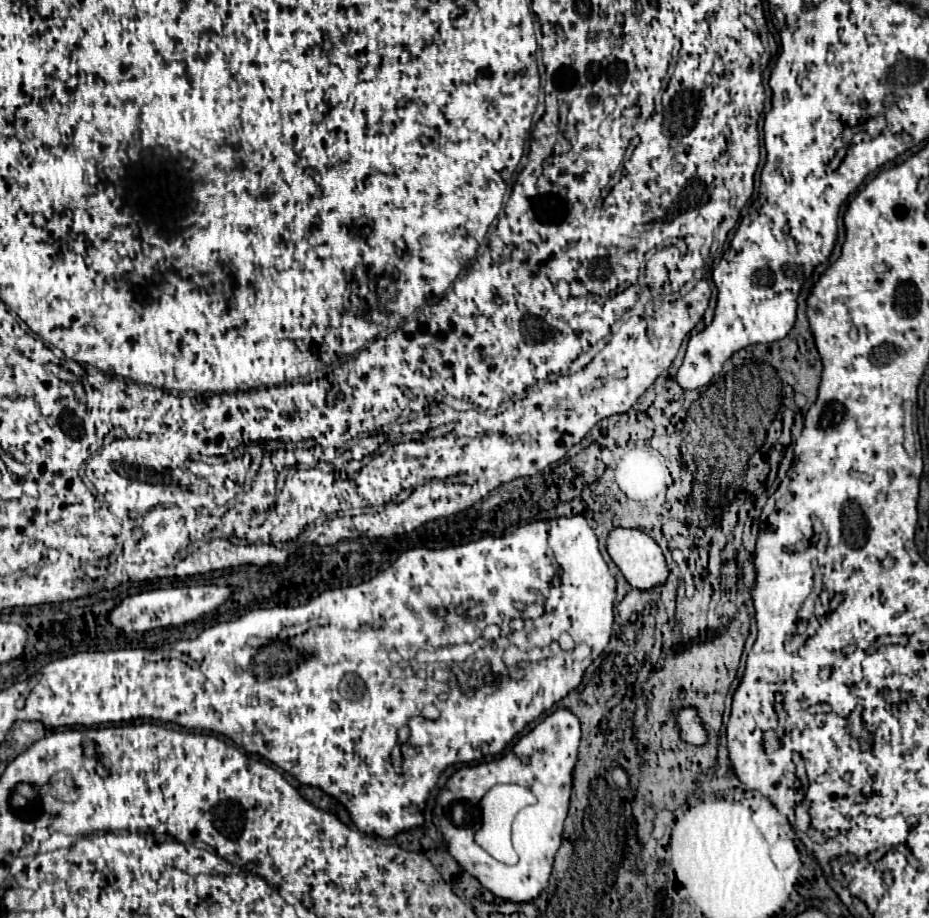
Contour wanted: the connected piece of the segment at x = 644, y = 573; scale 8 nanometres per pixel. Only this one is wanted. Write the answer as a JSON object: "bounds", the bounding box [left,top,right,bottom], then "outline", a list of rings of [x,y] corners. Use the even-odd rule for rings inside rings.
{"bounds":[607,528,667,588],"outline":[[[615,528],[609,532],[607,538],[607,552],[611,556],[611,560],[615,562],[615,566],[621,570],[621,574],[625,576],[625,580],[633,586],[633,588],[653,588],[665,582],[667,578],[667,566],[665,566],[665,558],[661,554],[661,548],[657,546],[657,542],[653,538],[649,538],[645,532],[641,530],[629,530],[629,528]]]}

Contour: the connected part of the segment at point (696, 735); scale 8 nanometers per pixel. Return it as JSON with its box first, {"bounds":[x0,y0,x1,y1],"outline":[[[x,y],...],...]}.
{"bounds":[675,706,707,746],"outline":[[[695,706],[679,708],[679,712],[675,714],[675,722],[677,722],[677,730],[685,742],[689,742],[693,746],[707,744],[707,728]]]}

